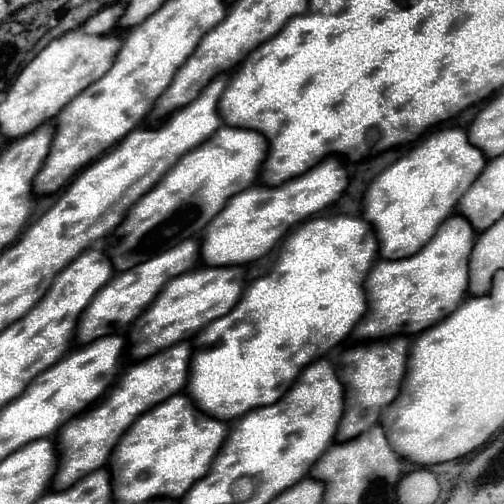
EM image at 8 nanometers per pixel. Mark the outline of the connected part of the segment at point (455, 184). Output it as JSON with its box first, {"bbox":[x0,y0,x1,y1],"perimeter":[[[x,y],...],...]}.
{"bbox":[362,128,486,260],"perimeter":[[[444,128],[436,130],[424,138],[410,154],[402,156],[394,164],[390,164],[384,172],[380,172],[364,192],[362,200],[362,220],[366,220],[378,240],[378,254],[386,260],[402,260],[416,254],[436,232],[436,228],[454,212],[454,202],[470,188],[474,178],[482,172],[486,164],[484,154],[466,142],[466,130],[462,128]]]}

